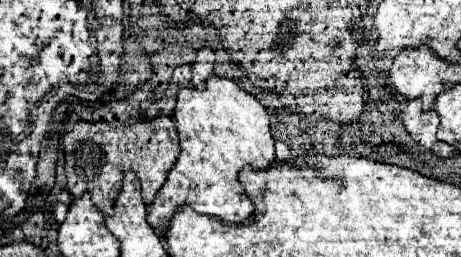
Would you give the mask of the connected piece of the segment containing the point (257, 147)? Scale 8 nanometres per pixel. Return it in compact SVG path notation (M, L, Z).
M211 74L205 82L203 90L193 88L193 86L179 88L173 118L177 124L179 140L181 140L181 152L179 152L173 168L169 170L165 184L159 188L155 200L147 208L149 224L153 224L155 228L161 228L159 234L163 234L163 228L167 228L177 206L183 206L183 204L189 204L195 212L217 216L225 222L247 220L255 210L237 180L237 172L247 164L253 168L265 168L271 162L275 162L275 146L273 146L271 132L269 132L267 110L251 94L243 92L233 80L225 80L223 76Z

